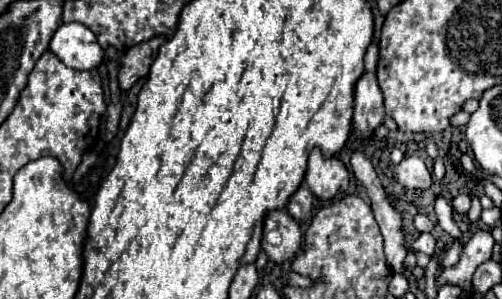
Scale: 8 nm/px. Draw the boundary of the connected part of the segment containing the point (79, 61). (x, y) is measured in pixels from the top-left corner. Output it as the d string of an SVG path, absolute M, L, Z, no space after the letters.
M63 23L55 31L49 51L53 51L67 67L89 71L103 63L103 49L97 37L81 23Z

